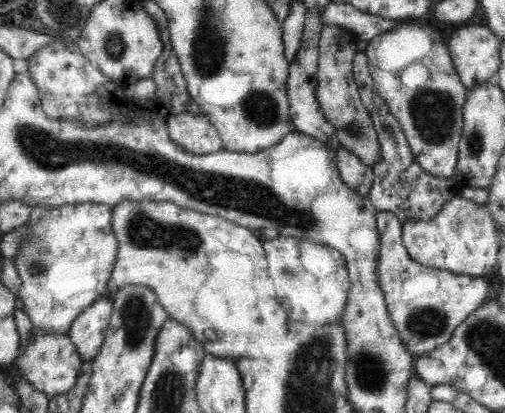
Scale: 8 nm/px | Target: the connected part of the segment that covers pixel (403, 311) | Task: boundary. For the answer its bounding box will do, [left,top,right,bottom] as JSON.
[376,211,489,355]

